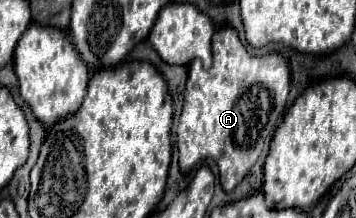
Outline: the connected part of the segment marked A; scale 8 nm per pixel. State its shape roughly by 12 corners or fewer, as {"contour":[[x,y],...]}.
{"contour":[[234,28],[188,66],[180,170],[214,158],[232,192],[286,110],[282,54]]}

